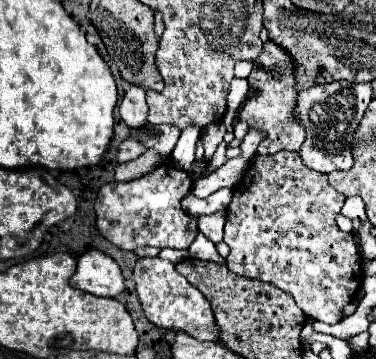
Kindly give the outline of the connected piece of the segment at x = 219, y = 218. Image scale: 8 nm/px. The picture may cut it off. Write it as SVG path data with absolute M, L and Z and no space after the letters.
M221 212L199 218L199 232L203 232L215 244L223 240L223 226L225 226L225 214Z

